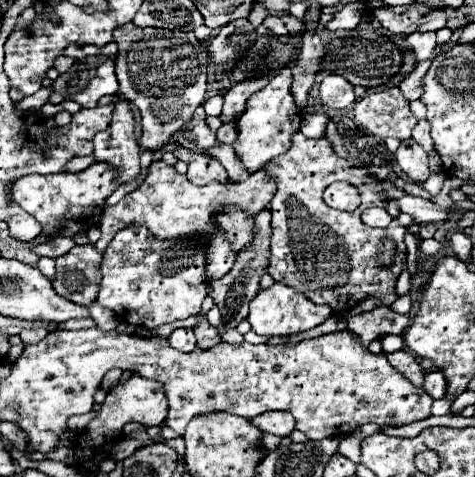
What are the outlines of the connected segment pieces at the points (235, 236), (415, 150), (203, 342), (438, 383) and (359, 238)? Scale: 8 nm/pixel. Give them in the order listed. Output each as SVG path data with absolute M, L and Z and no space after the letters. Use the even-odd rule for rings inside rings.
M239 206L221 210L221 214L217 214L217 222L221 222L221 228L225 230L225 234L229 234L229 242L233 242L235 254L239 254L245 246L249 246L249 242L253 242L255 218L249 218L249 214L245 214L245 210L241 210Z
M403 140L399 150L395 152L399 168L415 182L425 182L429 178L429 162L427 152L413 140Z
M207 296L205 302L203 302L203 308L201 308L201 320L197 322L197 326L195 326L195 330L193 330L195 336L197 336L197 346L203 348L203 350L215 346L215 344L221 340L218 331L214 329L207 320L207 313L211 306L213 306L213 300Z
M437 370L437 372L429 372L425 374L425 380L423 380L423 390L431 396L431 398L443 398L445 396L445 388L447 388L447 382L445 382L445 376Z
M301 132L293 134L293 146L283 156L271 160L265 170L277 180L275 200L271 200L273 220L271 220L271 260L267 272L275 282L287 284L293 290L305 294L315 304L337 304L337 292L329 292L335 288L343 288L343 292L351 290L351 298L347 294L345 308L331 308L333 314L341 316L357 306L365 296L395 296L395 282L403 272L403 262L407 254L407 246L403 242L405 228L393 220L389 228L369 228L361 222L361 214L371 206L387 206L387 198L381 196L381 188L373 186L377 182L367 170L357 168L353 162L345 162L333 154L329 140L325 134L319 138L307 138ZM337 180L347 180L359 188L363 204L355 212L333 210L323 202L323 190ZM385 234L397 242L397 258L389 268L379 268L375 262L377 246Z

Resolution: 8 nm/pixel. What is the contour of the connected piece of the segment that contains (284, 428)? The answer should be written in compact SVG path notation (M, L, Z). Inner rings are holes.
M265 412L253 418L253 426L257 426L261 432L289 436L295 430L295 418L289 412Z

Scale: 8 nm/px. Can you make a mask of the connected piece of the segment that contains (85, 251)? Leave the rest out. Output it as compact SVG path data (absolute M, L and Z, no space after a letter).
M93 244L75 246L69 254L57 258L57 276L53 288L63 298L89 306L95 302L101 282L101 254Z

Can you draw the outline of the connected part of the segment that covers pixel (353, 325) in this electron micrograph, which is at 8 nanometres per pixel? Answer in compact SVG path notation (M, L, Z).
M377 306L371 312L355 314L347 320L347 328L361 338L361 344L363 344L365 350L369 348L369 344L375 338L381 338L381 336L387 336L387 334L401 336L407 326L409 326L409 318L395 314L387 306Z

